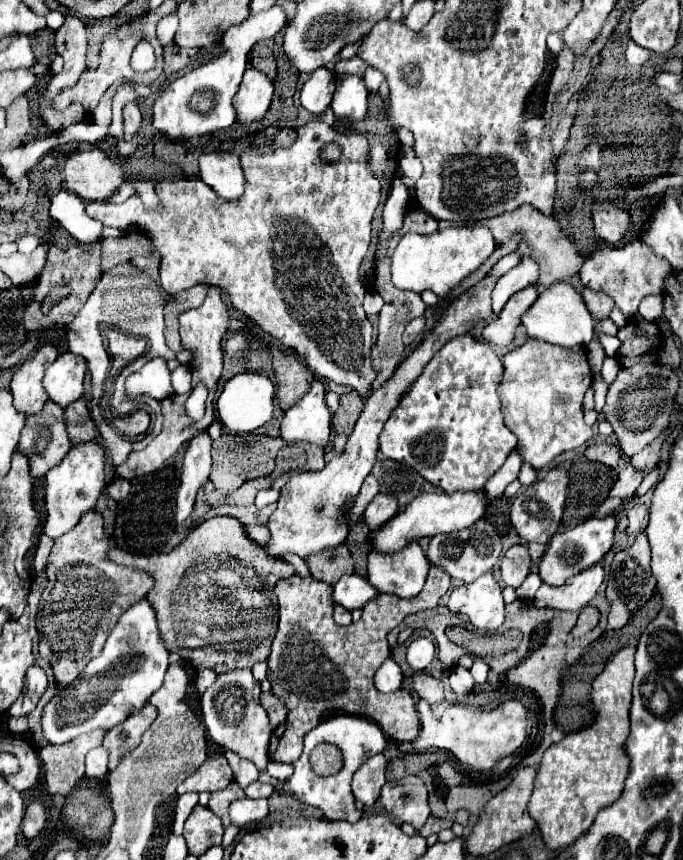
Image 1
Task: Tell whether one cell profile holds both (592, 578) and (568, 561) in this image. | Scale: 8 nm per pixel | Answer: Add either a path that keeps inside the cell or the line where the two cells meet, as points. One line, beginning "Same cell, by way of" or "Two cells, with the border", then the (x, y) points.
Two cells, with the border (544, 584), (554, 588), (560, 587), (571, 577), (577, 576), (579, 573), (585, 572), (585, 569), (593, 568), (593, 565), (601, 563)

